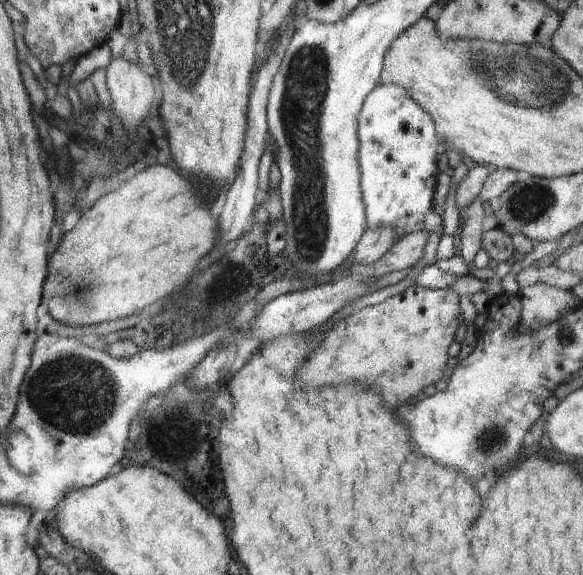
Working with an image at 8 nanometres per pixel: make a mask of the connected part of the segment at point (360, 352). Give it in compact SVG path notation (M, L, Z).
M415 284L400 294L388 297L385 301L383 301L383 303L379 303L378 305L375 305L375 307L367 306L360 311L357 311L357 313L353 313L353 315L345 319L343 318L337 322L331 331L324 334L321 345L315 349L315 353L311 355L311 359L305 361L303 367L297 371L297 379L299 379L299 381L303 381L303 383L307 383L309 386L318 387L337 387L337 385L341 385L341 383L345 383L345 381L367 381L369 385L381 393L381 397L383 397L385 405L387 405L389 409L396 411L399 406L405 403L406 398L411 399L411 397L415 397L415 395L418 395L421 391L423 391L424 387L435 384L437 381L447 377L450 367L447 363L450 357L447 350L449 349L449 345L455 341L455 333L459 328L460 323L462 323L460 296L453 291L452 288L429 289L429 287L419 287L419 285Z

